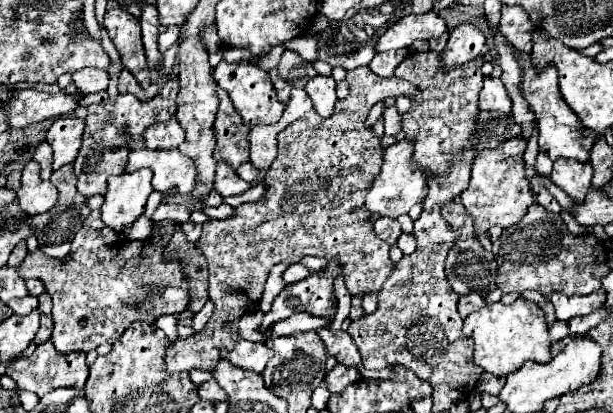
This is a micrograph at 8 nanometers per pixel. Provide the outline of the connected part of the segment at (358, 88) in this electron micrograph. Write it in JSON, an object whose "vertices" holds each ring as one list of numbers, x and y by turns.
{"vertices":[[357,67,349,71,347,83,349,83,349,95,343,101,335,103,333,117,323,119,311,109,309,113,293,121,287,129,283,129,277,135,279,155,265,177,267,193,259,201,243,203,235,209,231,217,223,221,213,219,203,225,203,233,197,241,197,247,207,257,208,296,215,305,215,311,203,331,195,333,189,339,179,339,177,343,171,345,171,349,167,349,167,371,175,373,175,371,191,371,191,369,203,369,203,371,215,369,221,359,221,349,233,349,235,343,241,339,237,321,245,313,257,309,265,279,277,263,293,265,301,261,305,255,335,259,343,267,345,285,353,297,379,293,383,281,393,273,395,265,389,259,389,245,375,235,373,223,369,221,371,213,365,207,365,195,371,189,375,177,379,175,383,163,381,139,373,133,373,129,365,125,365,119,371,107,383,101,385,97,405,95,411,99,411,97,419,97,419,93,415,93,415,89,407,85,407,81,399,77,389,77,389,79,379,77,369,67]]}

